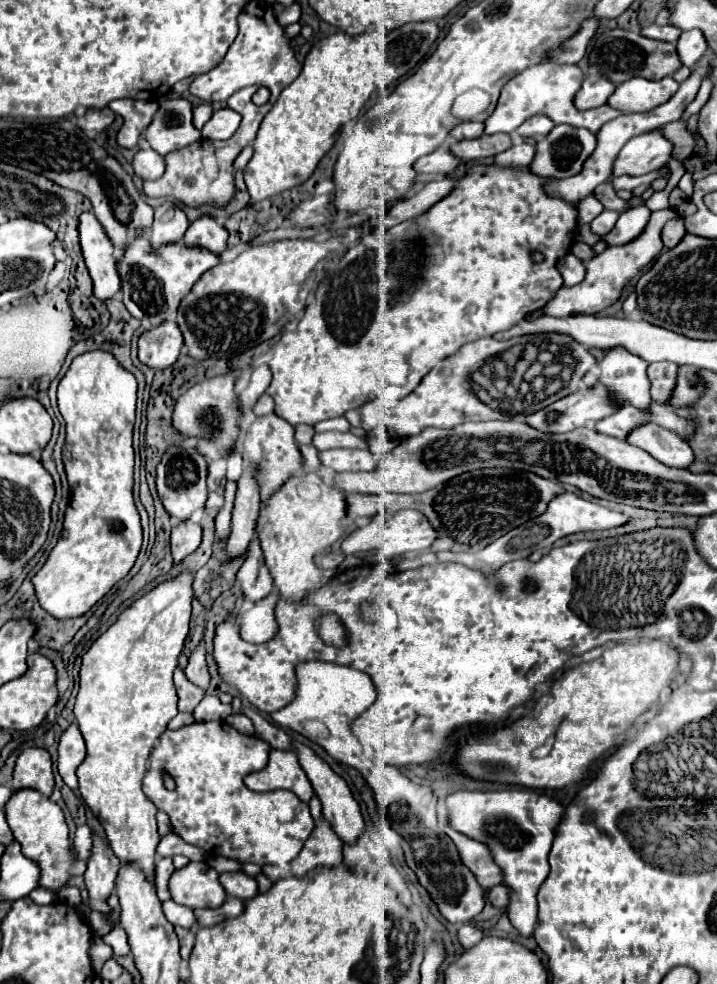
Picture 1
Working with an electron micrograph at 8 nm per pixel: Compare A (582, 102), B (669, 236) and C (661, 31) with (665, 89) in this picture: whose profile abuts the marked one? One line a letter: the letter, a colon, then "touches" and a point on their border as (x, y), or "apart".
A: touches (611, 94)
B: apart
C: apart

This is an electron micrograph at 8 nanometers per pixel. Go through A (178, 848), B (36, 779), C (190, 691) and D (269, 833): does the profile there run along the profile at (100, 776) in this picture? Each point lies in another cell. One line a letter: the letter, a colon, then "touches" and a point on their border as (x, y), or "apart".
A: touches (156, 846)
B: apart
C: touches (175, 688)
D: touches (146, 772)

